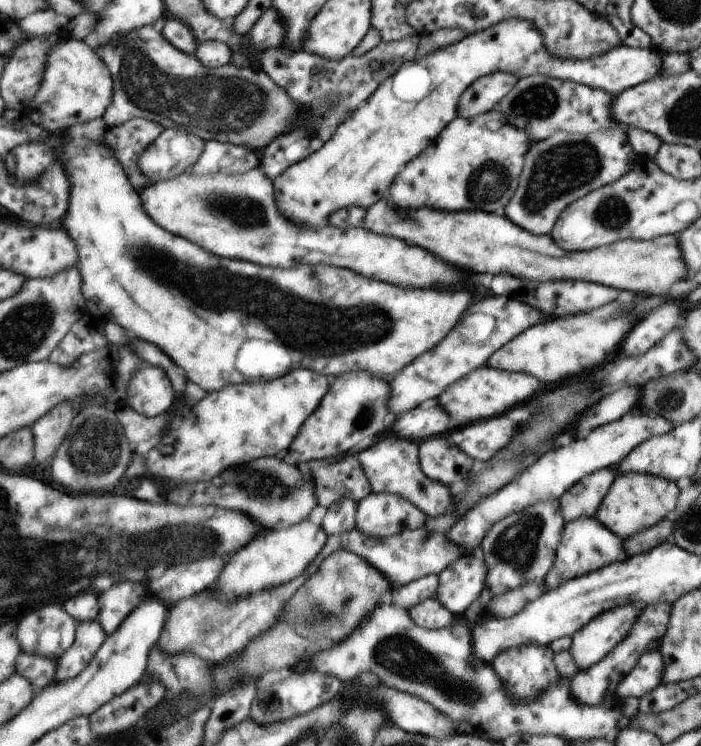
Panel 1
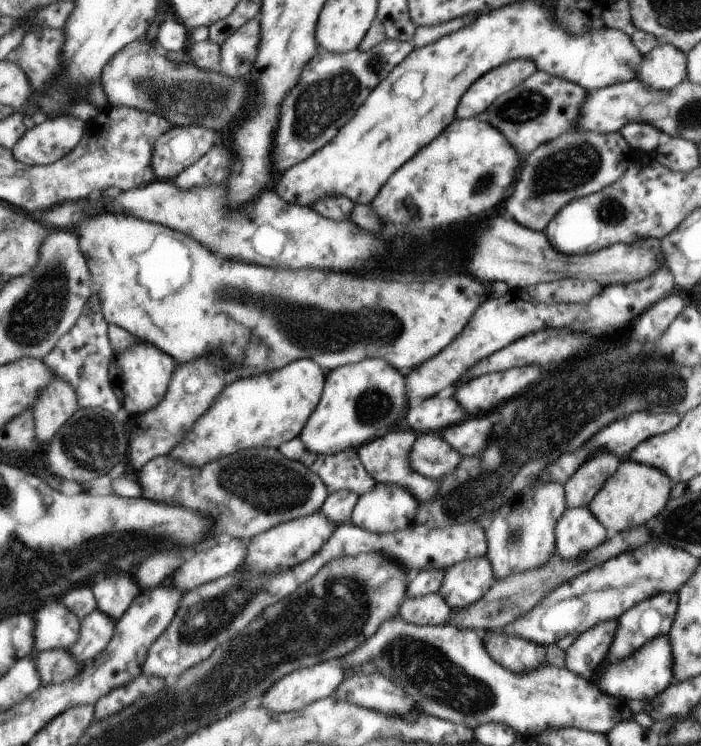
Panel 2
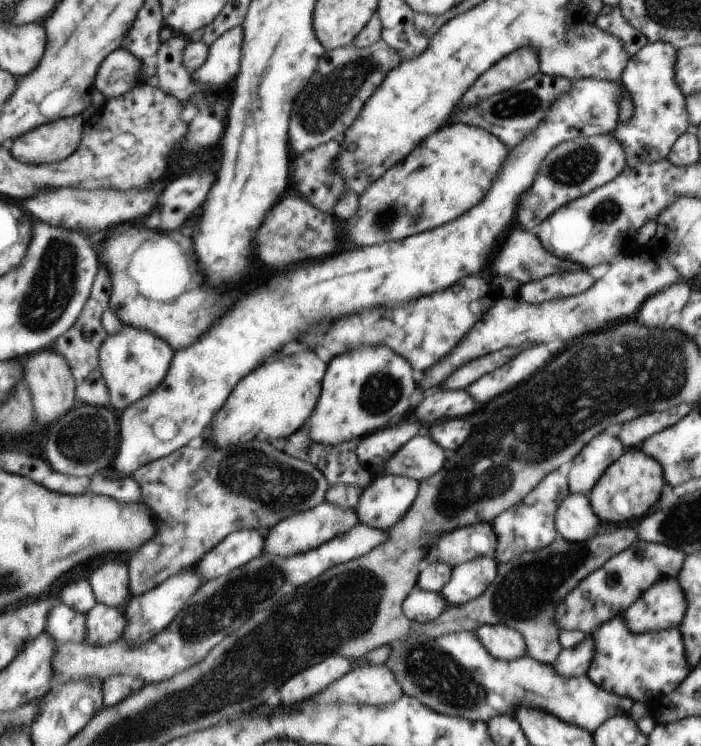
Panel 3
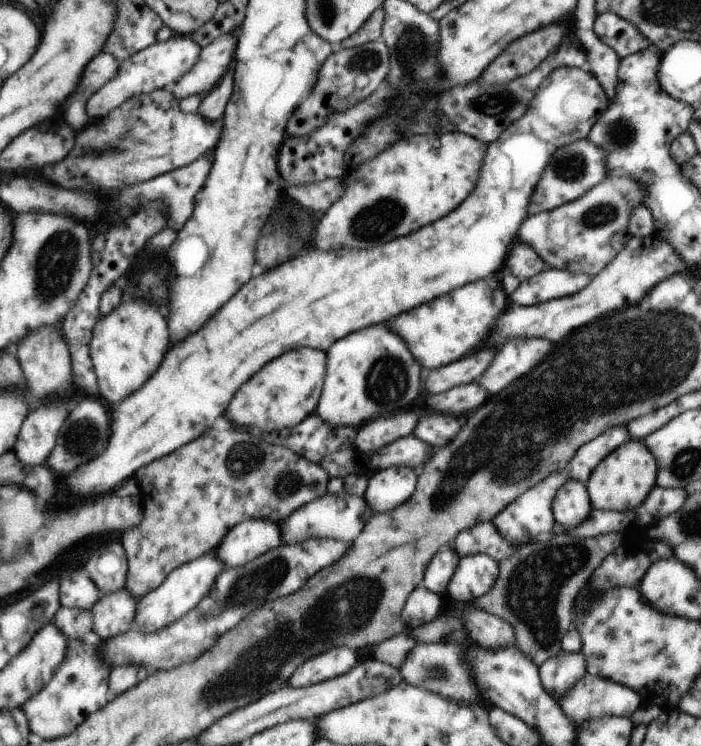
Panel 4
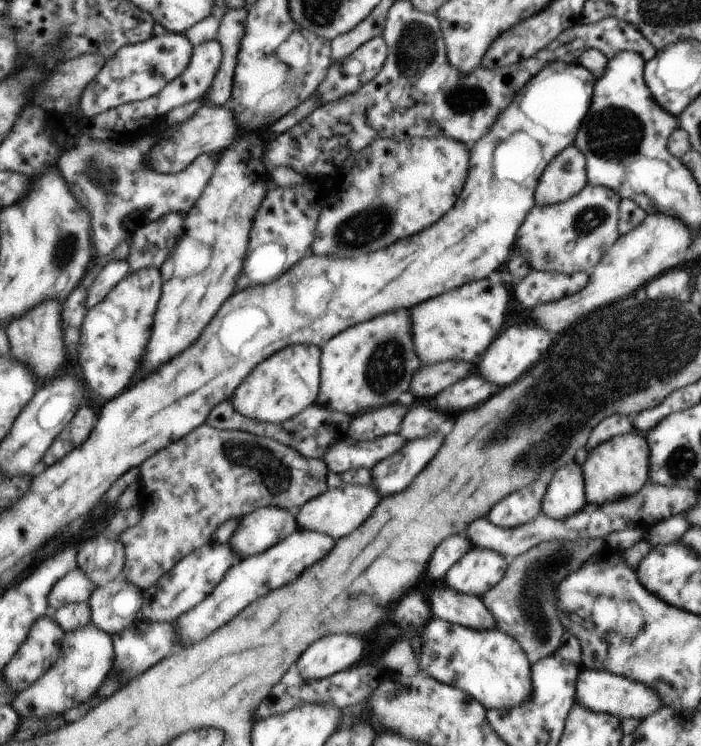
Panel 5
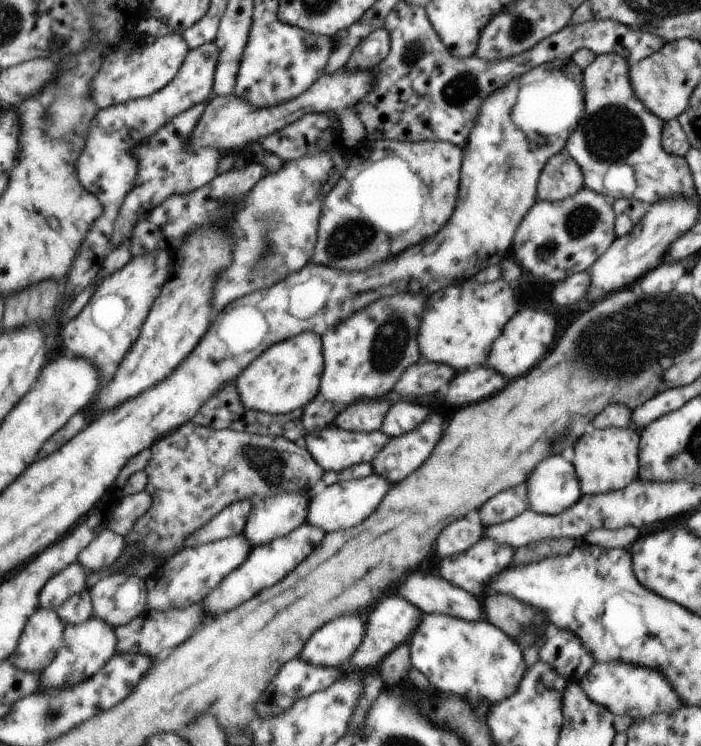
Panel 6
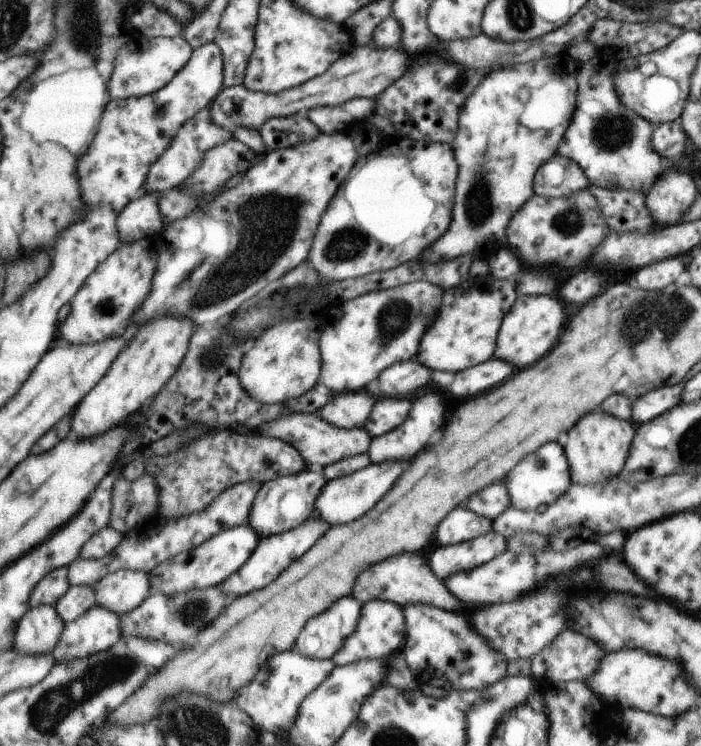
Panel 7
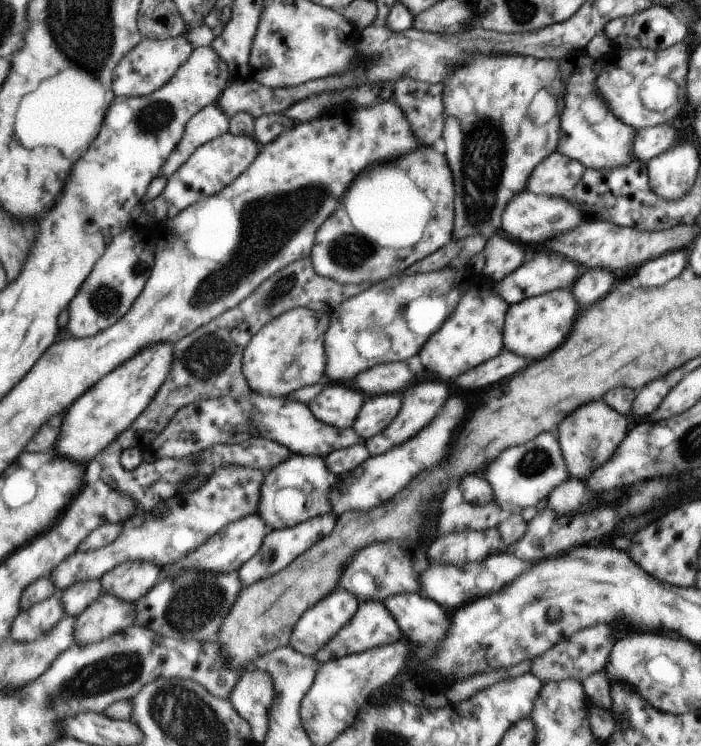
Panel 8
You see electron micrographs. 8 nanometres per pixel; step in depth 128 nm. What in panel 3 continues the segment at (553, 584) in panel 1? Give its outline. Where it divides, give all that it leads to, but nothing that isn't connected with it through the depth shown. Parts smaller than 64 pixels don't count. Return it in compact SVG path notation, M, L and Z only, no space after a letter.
M570 492L561 502L555 516L557 537L565 542L583 542L601 531L600 520L584 494Z

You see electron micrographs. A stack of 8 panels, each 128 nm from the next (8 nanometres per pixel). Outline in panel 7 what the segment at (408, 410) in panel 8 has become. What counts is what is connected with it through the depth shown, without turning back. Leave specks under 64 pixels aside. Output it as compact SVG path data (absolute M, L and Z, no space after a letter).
M424 392L411 402L412 412L409 413L404 424L372 441L372 446L367 452L371 463L381 464L381 462L389 462L389 460L403 462L403 456L413 456L419 450L423 450L427 444L427 438L443 424L443 408L441 408L439 396L435 392Z

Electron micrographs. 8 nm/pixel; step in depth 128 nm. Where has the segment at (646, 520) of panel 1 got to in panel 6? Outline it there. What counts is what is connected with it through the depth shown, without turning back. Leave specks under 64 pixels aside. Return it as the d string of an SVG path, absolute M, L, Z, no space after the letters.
M591 426L589 434L573 445L573 466L579 478L580 494L595 496L615 490L623 490L638 478L640 464L637 452L637 432L631 428L595 429Z

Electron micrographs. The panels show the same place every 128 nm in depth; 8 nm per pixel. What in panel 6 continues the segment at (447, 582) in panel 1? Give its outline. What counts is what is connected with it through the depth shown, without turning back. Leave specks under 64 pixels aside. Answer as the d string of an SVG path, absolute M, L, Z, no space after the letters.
M483 536L475 545L471 545L463 553L452 554L443 558L443 560L439 560L435 573L447 582L452 583L453 586L461 587L480 600L485 589L492 584L493 578L497 578L497 574L510 565L513 553L514 550L511 550L509 546L497 544L497 542Z

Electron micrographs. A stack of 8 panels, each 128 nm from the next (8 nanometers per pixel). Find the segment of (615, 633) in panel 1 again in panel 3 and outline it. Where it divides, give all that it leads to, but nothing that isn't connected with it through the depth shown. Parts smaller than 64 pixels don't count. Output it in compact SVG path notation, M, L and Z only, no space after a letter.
M585 636L577 646L560 649L555 662L550 666L561 676L577 677L585 675L591 668L596 656L596 644L589 636Z

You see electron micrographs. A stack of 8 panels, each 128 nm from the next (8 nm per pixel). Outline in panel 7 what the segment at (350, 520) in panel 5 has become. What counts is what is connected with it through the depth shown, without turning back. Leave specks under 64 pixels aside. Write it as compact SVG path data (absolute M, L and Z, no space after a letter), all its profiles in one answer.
M389 460L389 462L381 462L381 464L370 462L369 466L366 466L363 470L327 480L327 484L323 486L323 491L316 497L313 518L325 519L329 526L343 524L343 522L359 518L371 506L375 506L375 502L397 482L397 478L405 470L405 466L407 466L407 462L397 462L397 460Z

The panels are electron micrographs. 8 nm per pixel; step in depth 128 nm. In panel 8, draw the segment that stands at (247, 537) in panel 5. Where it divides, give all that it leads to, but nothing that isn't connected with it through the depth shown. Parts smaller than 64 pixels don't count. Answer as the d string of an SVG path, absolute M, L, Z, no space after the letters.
M292 453L287 462L266 474L258 513L268 523L270 530L291 528L332 510L331 487L336 476L319 456Z

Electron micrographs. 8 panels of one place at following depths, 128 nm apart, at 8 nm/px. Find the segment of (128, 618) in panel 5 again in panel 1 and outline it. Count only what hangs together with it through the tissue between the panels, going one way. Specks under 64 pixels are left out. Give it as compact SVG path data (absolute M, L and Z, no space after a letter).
M98 620L80 623L76 630L76 642L58 659L54 682L67 682L71 678L77 678L89 664L92 664L93 657L107 640L108 636Z

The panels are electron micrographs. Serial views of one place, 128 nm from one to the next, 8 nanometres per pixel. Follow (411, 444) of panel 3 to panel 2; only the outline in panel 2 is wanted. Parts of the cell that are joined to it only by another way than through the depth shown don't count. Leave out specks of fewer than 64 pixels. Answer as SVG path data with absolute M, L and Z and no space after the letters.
M426 432L416 436L409 452L409 464L416 474L435 481L455 469L459 456L438 432Z

